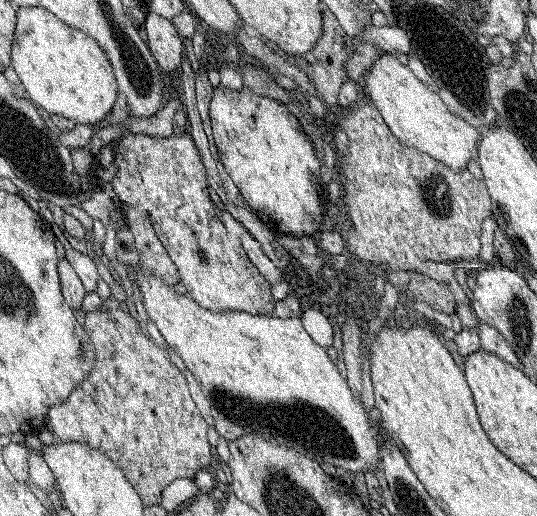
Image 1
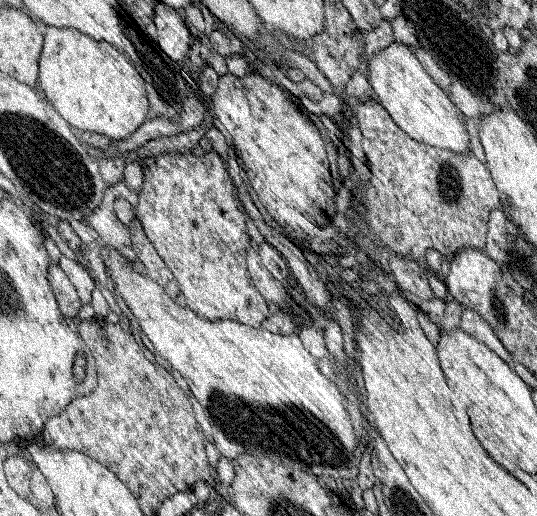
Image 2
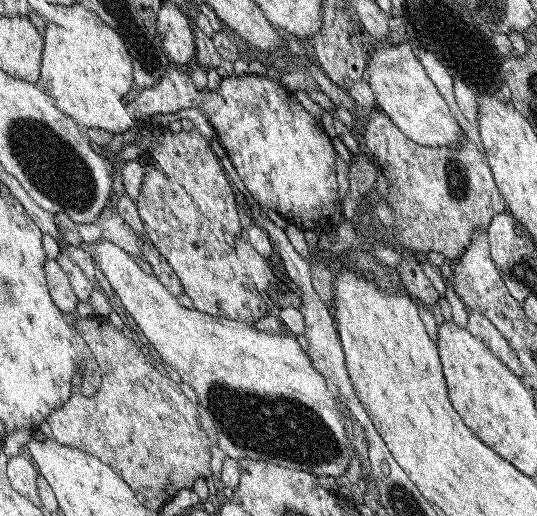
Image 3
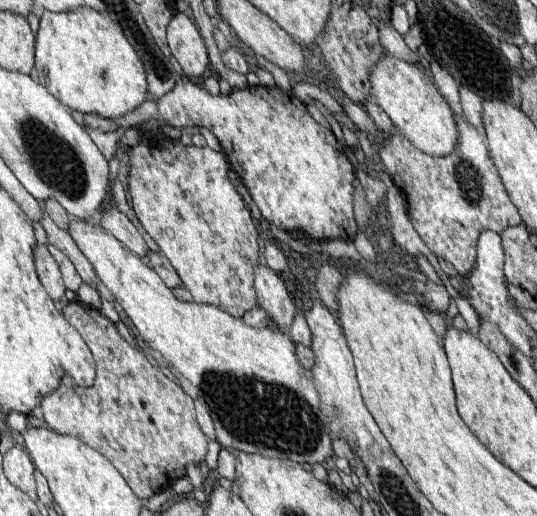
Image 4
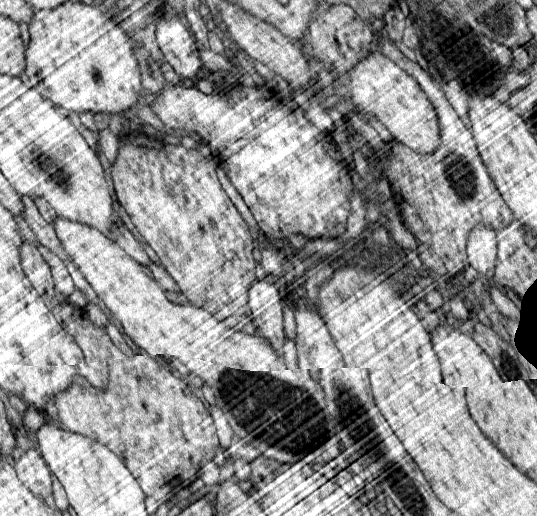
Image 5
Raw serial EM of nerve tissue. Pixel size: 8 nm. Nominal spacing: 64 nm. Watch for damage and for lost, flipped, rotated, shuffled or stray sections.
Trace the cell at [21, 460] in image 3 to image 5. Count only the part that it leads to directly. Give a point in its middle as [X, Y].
[33, 468]

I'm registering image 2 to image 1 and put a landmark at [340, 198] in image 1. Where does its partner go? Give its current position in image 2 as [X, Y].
[344, 187]

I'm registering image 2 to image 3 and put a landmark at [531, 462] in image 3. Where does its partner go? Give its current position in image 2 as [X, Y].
[529, 460]

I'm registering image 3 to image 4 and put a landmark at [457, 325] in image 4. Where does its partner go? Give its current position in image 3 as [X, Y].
[448, 313]

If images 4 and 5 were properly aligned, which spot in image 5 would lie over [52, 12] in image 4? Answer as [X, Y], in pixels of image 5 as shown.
[41, 12]

